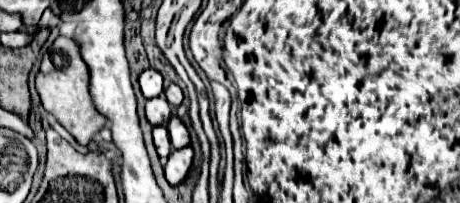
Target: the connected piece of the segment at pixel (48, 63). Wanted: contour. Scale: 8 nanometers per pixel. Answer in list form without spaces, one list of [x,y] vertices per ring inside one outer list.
[[[57,37],[55,43],[41,59],[41,71],[35,77],[35,89],[43,107],[77,139],[79,145],[87,145],[95,133],[105,125],[105,117],[93,107],[89,95],[89,71],[79,55],[79,45],[73,39]]]

